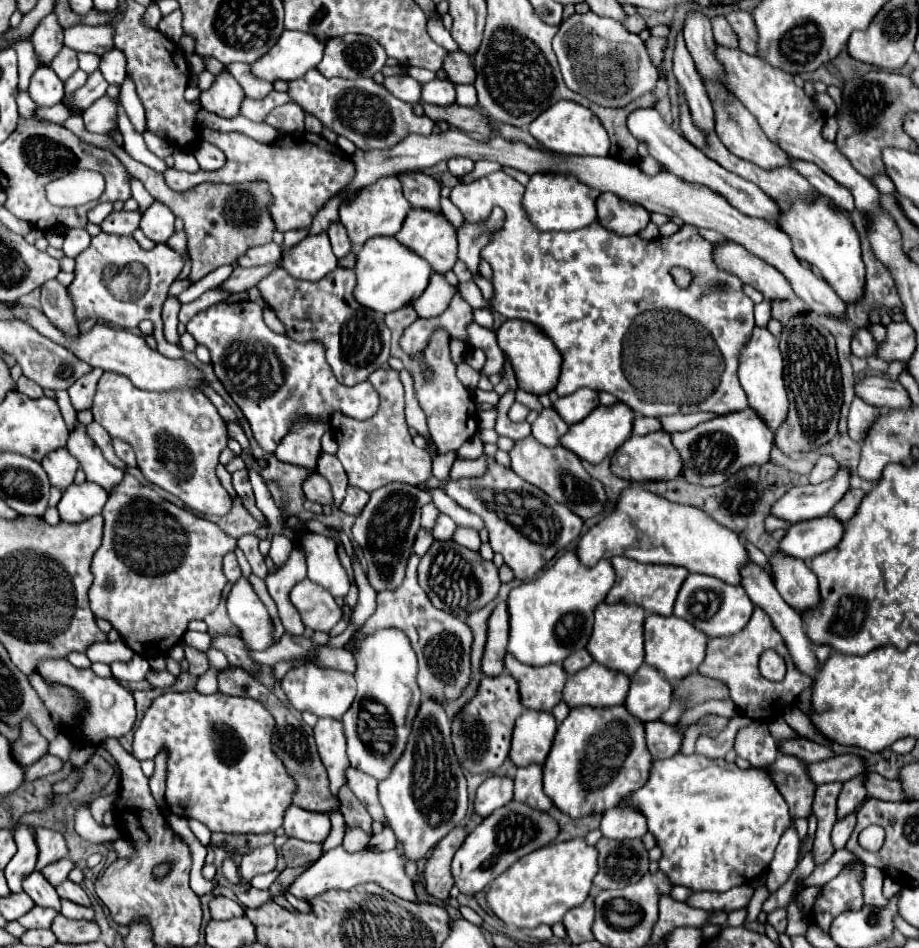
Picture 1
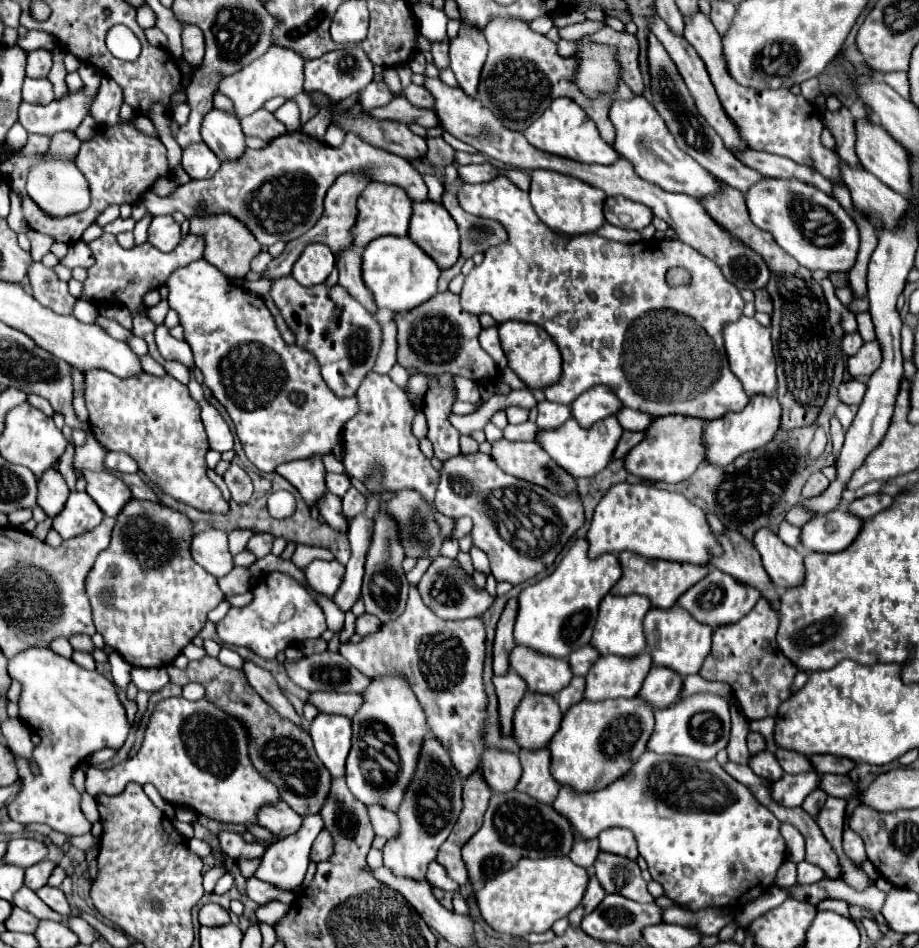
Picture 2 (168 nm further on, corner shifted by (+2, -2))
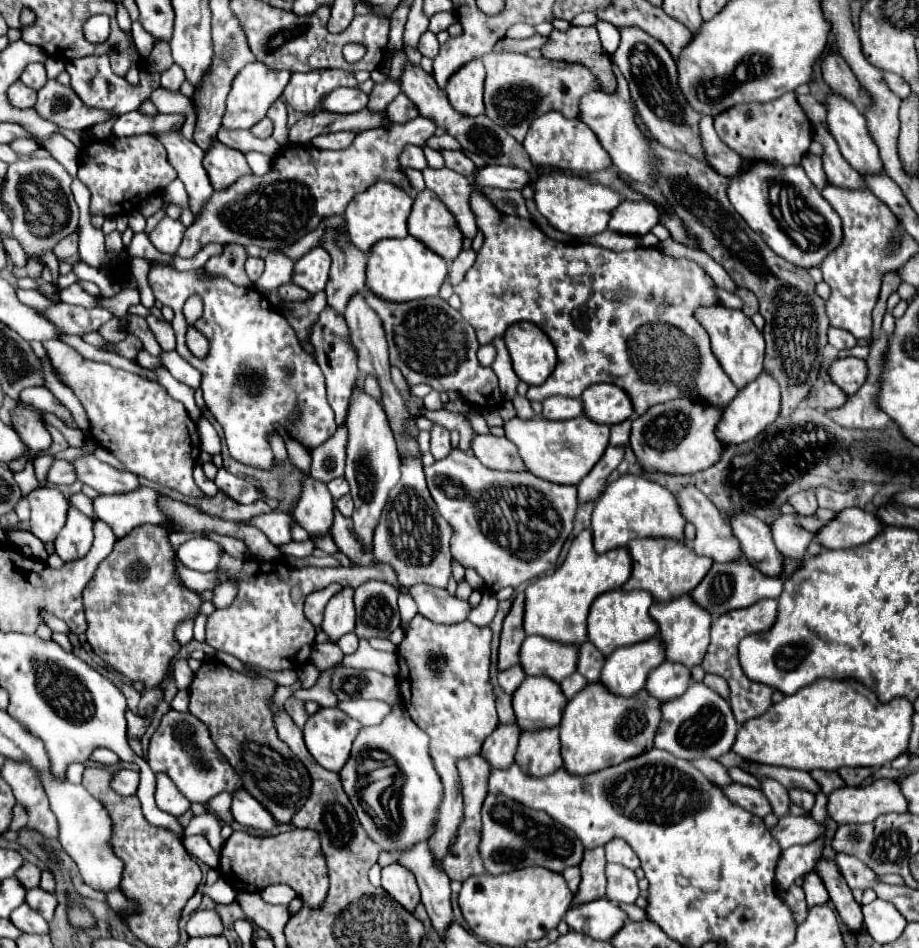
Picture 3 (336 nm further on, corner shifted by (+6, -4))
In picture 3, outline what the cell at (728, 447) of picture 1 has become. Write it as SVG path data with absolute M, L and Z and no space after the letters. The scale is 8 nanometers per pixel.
M762 373L760 379L740 389L736 399L724 409L716 425L716 437L724 447L730 447L734 443L746 443L748 439L754 439L756 435L760 435L760 431L764 431L768 423L774 423L778 413L780 413L780 387L768 373Z

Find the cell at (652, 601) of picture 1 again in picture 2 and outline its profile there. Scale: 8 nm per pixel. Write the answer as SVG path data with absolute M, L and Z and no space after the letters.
M622 551L620 555L622 563L622 579L612 587L612 595L646 595L654 607L666 609L668 605L676 603L682 593L686 593L692 585L696 585L700 579L708 575L708 567L704 565L688 565L688 563L676 563L676 561L660 561L660 559L646 559L632 551Z

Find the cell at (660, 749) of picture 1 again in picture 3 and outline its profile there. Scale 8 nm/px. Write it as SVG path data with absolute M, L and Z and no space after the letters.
M692 683L680 699L664 701L660 709L662 709L662 721L660 721L654 745L676 757L682 757L688 761L700 759L700 757L718 759L730 751L736 739L738 723L732 715L730 703L722 699L716 691L706 687L704 683Z

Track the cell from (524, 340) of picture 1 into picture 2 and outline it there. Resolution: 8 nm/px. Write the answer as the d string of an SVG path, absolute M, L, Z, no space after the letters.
M506 321L498 325L500 331L500 341L502 349L508 357L508 367L532 389L544 389L560 379L562 373L562 357L558 351L558 345L552 341L552 337L542 329L532 323L516 323L516 321Z

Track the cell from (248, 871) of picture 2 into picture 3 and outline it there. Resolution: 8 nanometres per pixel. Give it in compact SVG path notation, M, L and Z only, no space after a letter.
M292 829L276 837L252 837L244 831L234 831L222 847L220 873L238 891L248 893L258 893L274 883L286 883L310 907L318 907L328 891L326 861L320 849L318 833L312 829Z

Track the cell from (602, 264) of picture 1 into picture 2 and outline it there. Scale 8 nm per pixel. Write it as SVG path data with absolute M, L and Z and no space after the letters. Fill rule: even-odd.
M506 175L480 185L464 183L458 201L464 211L502 223L508 233L508 239L490 247L484 253L484 261L464 279L460 305L464 311L474 315L488 313L498 323L512 319L546 329L562 353L562 375L554 385L544 389L548 401L570 405L586 389L608 385L624 407L652 417L684 413L688 417L710 421L746 407L748 395L738 377L732 377L732 371L728 369L728 357L720 337L722 325L738 321L742 315L744 299L740 297L740 291L724 279L720 269L716 269L714 261L708 261L708 257L676 239L650 239L626 245L598 235L560 237L536 217L528 193L520 191ZM674 267L690 273L690 285L664 285L664 273ZM624 285L632 285L632 291L624 293Z

